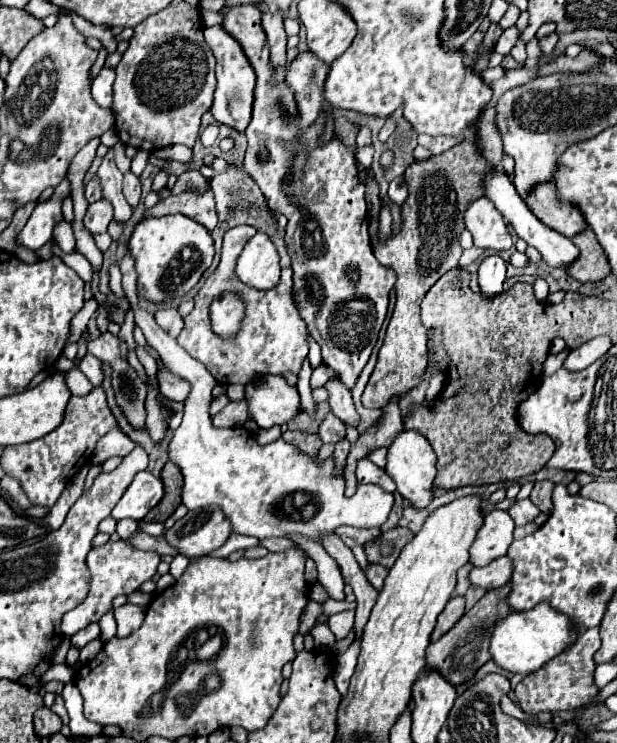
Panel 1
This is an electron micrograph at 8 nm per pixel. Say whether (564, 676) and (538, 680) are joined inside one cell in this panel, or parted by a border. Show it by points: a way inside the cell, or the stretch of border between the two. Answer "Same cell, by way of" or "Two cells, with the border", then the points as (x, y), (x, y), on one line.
Same cell, by way of (562, 680)

